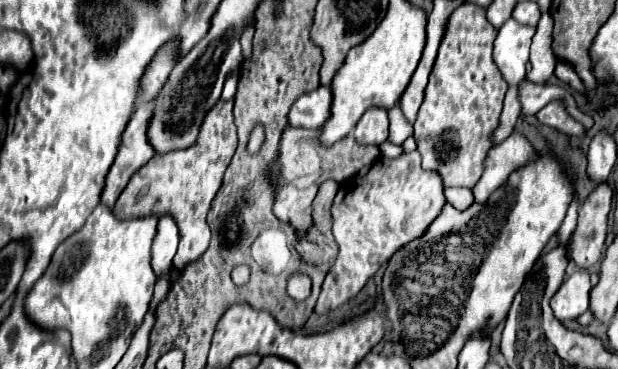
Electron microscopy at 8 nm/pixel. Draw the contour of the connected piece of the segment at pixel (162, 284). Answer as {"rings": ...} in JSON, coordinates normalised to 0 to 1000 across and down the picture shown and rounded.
{"rings":[[[278,724],[275,726],[273,734],[269,734],[265,745],[254,762],[251,780],[249,780],[249,794],[246,802],[246,816],[243,818],[243,840],[251,843],[252,832],[256,829],[256,821],[269,805],[273,783],[275,783],[275,737],[277,737]]]}

